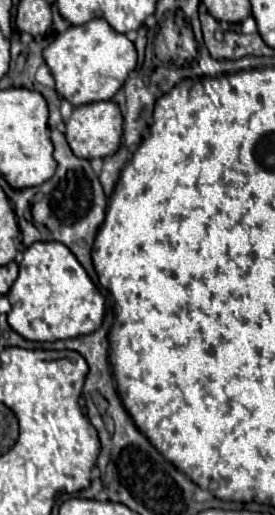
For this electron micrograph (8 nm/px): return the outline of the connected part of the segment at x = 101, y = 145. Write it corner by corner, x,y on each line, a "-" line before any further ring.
96,101
96,103
74,107
72,117
66,121
66,139
76,157
82,157
82,159
108,157
108,155
116,153
116,149
120,147
122,125
124,125
124,119
122,119
122,113
116,103

